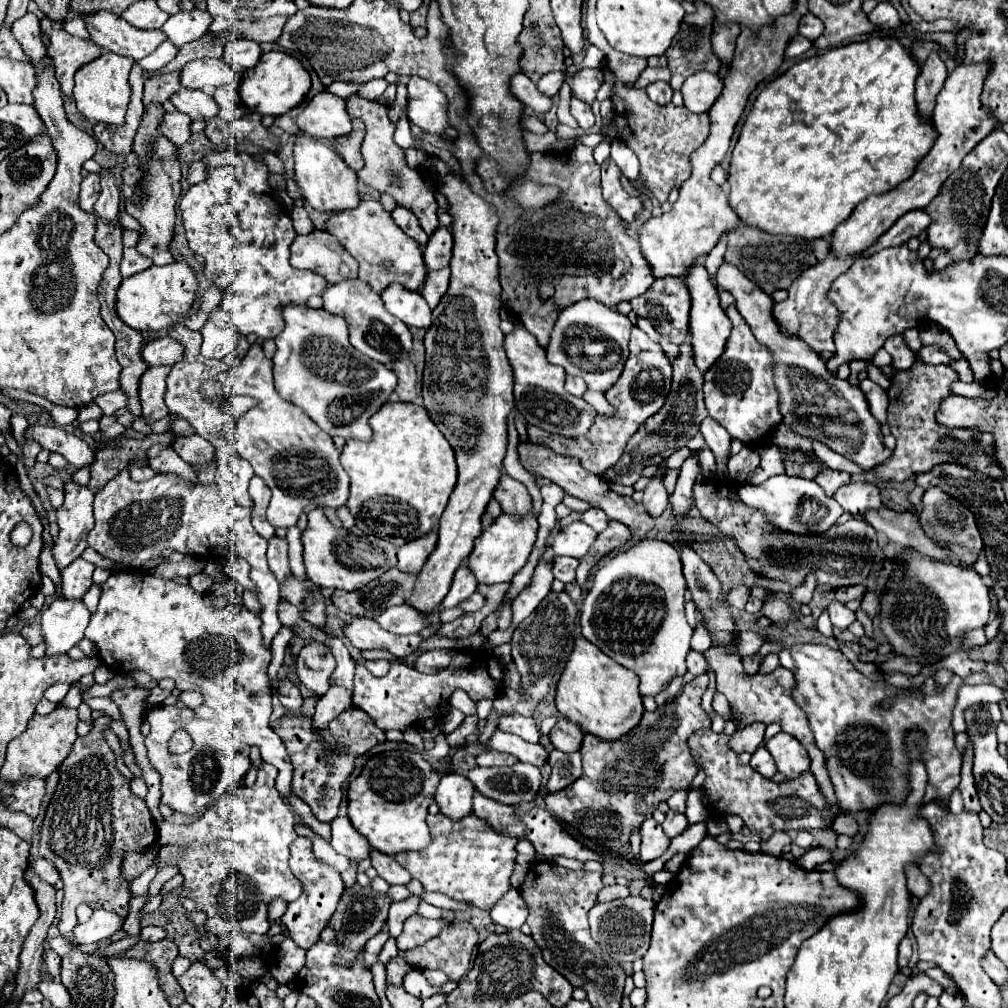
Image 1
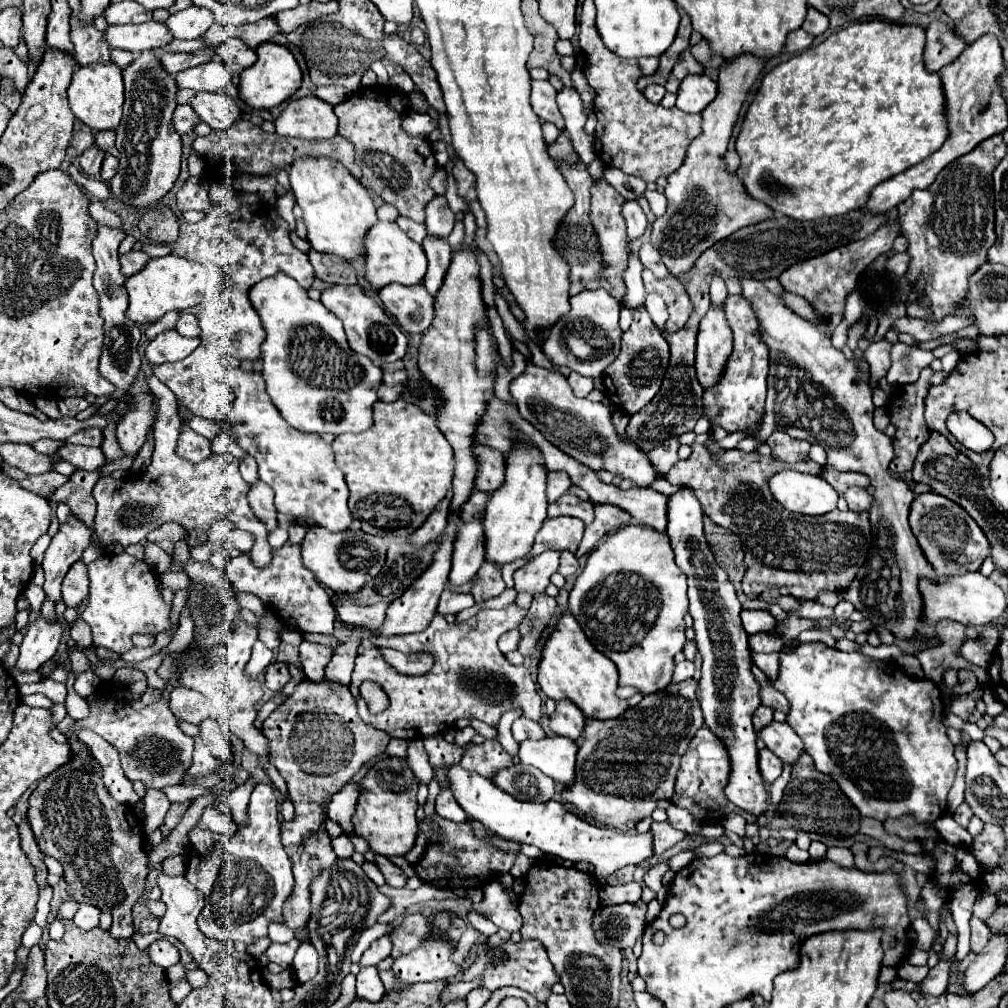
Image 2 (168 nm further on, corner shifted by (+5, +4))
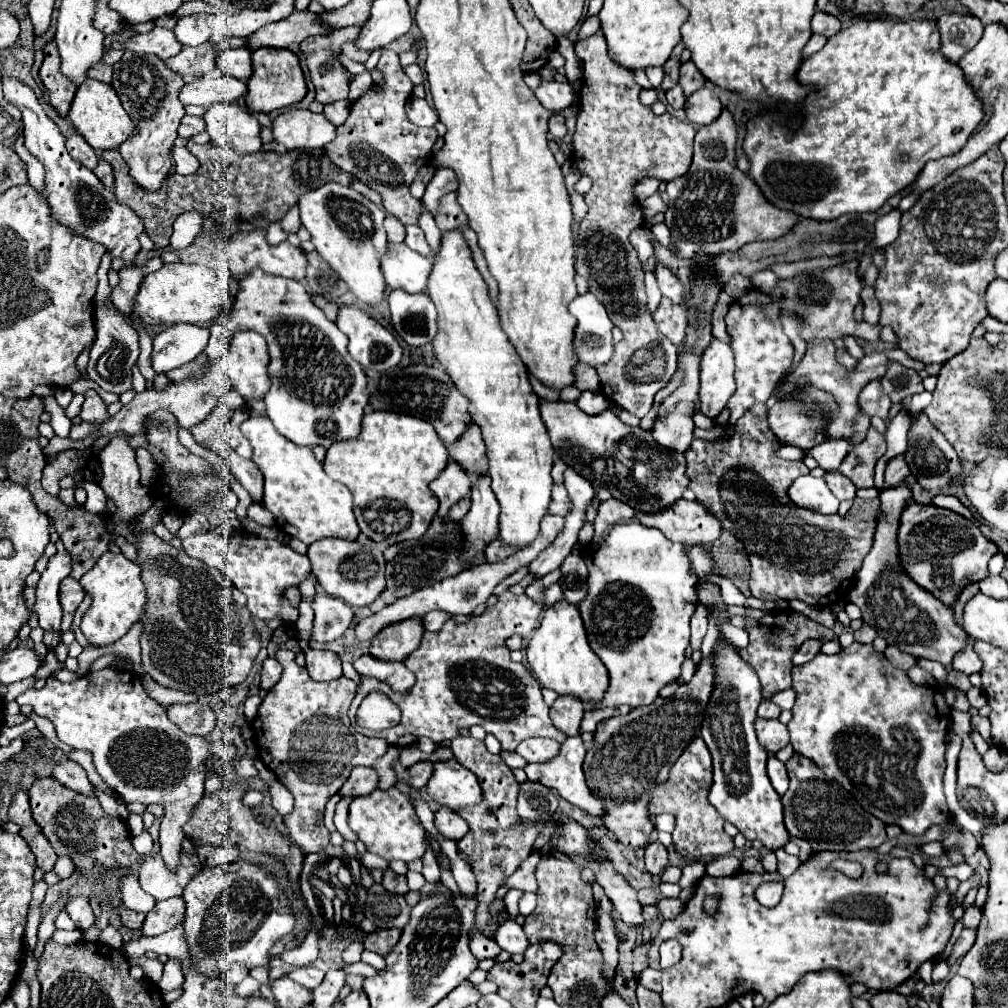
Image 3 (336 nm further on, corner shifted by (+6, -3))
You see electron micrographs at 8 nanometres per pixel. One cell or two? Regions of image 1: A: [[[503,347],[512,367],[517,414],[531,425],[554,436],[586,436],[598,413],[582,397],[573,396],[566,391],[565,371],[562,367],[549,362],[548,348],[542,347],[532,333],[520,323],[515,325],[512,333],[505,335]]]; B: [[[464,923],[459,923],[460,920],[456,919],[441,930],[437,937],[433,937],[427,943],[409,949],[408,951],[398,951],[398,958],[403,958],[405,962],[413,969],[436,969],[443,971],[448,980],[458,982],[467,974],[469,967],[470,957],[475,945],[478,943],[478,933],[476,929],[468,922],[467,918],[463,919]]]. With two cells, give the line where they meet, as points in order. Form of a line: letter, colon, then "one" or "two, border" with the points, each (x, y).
A: one
B: one

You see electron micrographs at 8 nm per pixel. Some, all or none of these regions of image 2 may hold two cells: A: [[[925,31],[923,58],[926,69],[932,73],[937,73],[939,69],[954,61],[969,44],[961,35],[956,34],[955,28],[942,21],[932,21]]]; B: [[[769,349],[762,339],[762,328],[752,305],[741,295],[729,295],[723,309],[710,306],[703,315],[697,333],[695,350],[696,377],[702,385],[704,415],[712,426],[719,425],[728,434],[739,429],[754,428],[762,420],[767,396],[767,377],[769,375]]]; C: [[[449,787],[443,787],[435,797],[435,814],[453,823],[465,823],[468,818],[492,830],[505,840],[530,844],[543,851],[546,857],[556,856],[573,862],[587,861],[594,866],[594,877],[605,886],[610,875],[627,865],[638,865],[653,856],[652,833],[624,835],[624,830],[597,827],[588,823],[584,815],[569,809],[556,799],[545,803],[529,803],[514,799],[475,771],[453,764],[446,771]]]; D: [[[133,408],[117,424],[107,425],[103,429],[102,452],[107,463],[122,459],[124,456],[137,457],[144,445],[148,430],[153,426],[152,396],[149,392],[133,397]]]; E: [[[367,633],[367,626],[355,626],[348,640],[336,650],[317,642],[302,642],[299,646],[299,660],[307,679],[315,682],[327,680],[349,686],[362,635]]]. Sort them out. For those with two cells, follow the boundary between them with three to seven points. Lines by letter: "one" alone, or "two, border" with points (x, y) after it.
A: one
B: two, border (723, 309), (727, 324), (732, 333), (732, 352), (719, 380), (705, 390)
C: two, border (449, 787), (455, 801), (469, 817)
D: two, border (116, 424), (115, 439), (125, 455)
E: two, border (334, 650), (324, 670), (325, 679)

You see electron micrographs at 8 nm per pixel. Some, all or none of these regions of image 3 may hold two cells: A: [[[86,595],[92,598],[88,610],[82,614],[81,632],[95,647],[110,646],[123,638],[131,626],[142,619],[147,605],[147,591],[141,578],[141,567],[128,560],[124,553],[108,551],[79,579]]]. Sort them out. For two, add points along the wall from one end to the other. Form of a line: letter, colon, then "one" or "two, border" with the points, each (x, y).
A: one

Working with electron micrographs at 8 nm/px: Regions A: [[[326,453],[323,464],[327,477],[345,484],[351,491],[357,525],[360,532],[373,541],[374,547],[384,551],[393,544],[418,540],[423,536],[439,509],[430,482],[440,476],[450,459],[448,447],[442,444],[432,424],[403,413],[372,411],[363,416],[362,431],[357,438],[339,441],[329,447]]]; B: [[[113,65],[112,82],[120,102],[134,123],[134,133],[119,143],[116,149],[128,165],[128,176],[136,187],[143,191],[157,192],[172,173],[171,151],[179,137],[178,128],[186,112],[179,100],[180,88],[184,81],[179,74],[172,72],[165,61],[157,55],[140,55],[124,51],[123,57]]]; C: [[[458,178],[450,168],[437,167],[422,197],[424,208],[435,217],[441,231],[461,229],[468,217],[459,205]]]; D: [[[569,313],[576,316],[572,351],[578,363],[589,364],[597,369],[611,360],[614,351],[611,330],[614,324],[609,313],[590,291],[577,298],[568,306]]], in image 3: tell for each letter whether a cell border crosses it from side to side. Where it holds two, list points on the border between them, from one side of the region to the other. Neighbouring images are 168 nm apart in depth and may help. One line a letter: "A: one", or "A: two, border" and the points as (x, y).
A: one
B: one
C: two, border (456, 191), (447, 192), (439, 200), (435, 217)
D: one

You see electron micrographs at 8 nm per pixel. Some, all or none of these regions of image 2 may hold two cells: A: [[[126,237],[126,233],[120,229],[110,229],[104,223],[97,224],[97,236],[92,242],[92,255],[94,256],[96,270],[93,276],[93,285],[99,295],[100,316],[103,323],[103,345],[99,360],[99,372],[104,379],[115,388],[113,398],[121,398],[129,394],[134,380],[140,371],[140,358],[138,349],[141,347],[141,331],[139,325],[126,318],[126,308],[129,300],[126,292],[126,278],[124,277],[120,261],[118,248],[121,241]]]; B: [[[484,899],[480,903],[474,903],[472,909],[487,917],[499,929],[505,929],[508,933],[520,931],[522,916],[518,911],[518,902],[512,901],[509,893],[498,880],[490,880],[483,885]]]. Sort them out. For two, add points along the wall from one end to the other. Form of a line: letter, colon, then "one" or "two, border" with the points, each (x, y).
A: one
B: one

